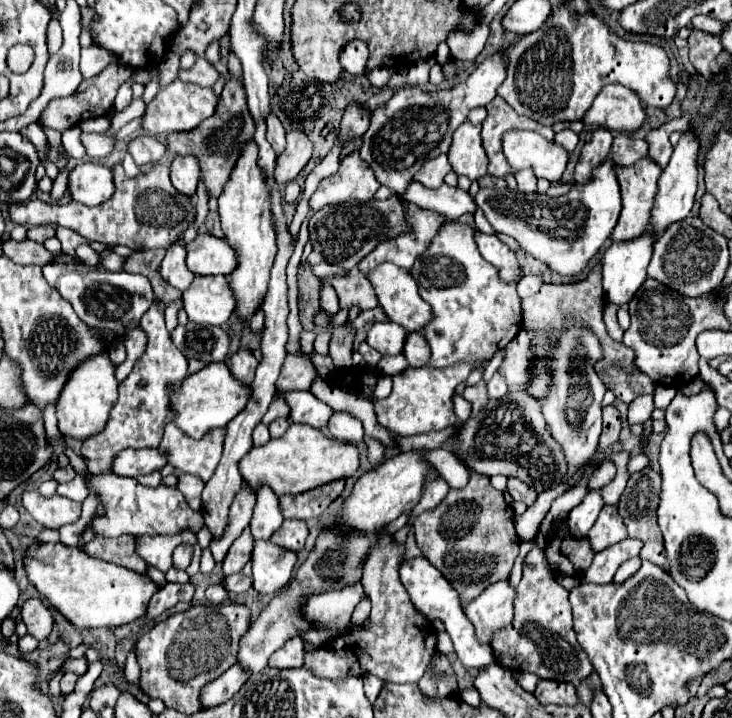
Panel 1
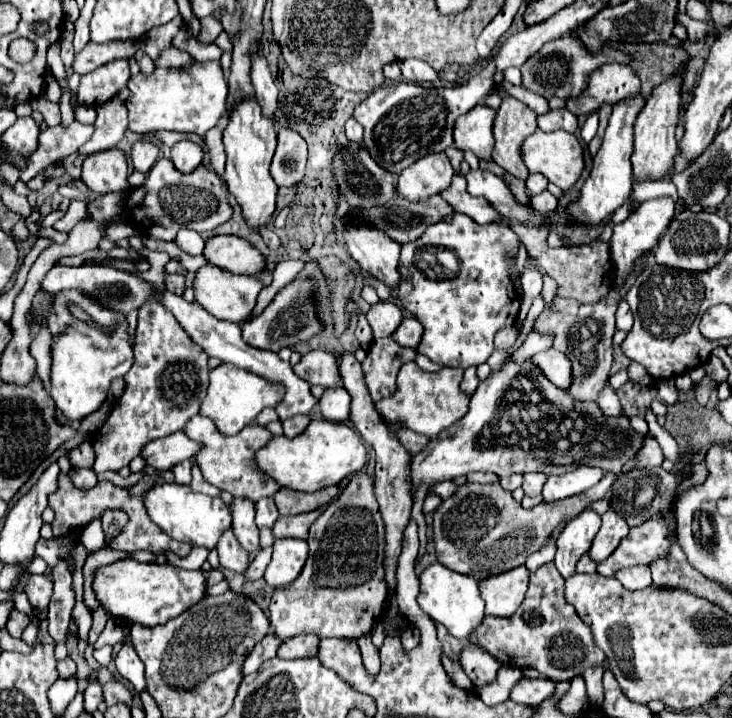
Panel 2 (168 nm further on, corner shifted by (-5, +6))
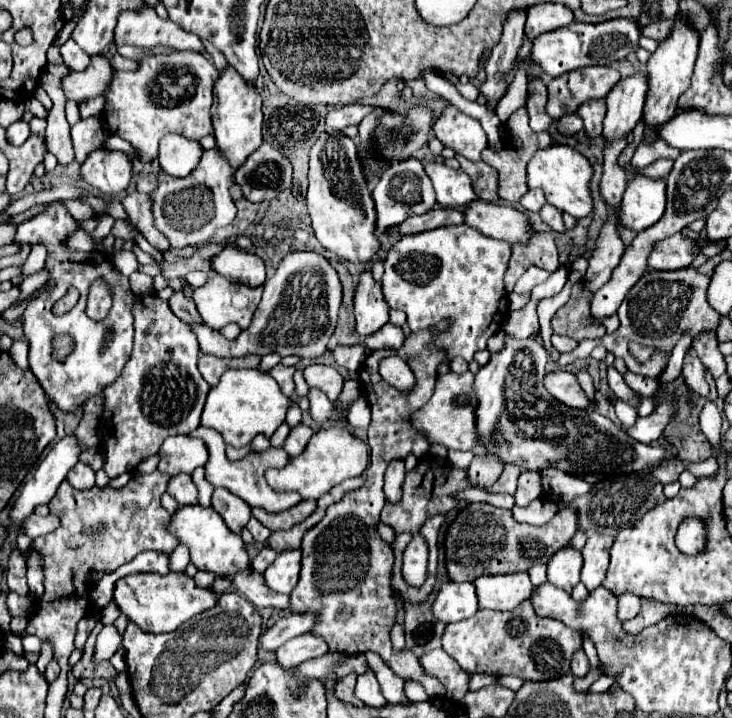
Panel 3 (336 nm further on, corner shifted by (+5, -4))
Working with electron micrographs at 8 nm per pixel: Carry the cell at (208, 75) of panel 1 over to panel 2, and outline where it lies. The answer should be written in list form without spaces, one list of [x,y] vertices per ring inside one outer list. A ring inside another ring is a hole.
[[[167,48],[159,54],[159,58],[155,60],[155,66],[165,66],[165,68],[183,68],[187,64],[191,64],[191,56],[187,52],[175,50],[175,48]]]

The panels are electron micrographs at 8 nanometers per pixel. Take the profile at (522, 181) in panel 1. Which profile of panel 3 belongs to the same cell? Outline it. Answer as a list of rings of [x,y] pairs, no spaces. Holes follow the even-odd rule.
[[[529,190],[519,202],[521,202],[521,206],[523,206],[525,210],[529,210],[529,212],[539,212],[541,206],[545,204],[545,196],[543,196],[541,190]]]

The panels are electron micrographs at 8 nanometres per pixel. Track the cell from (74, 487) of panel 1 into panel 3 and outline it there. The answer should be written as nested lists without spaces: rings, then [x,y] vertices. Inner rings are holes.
[[[77,462],[77,466],[73,466],[73,470],[69,470],[69,474],[67,474],[67,482],[77,490],[93,488],[95,486],[95,472],[87,464]]]

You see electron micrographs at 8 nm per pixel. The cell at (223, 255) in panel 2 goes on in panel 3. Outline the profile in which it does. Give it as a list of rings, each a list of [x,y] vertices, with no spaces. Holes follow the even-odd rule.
[[[223,248],[223,252],[209,258],[211,268],[229,278],[231,282],[241,282],[245,286],[261,286],[265,282],[265,264],[259,256],[249,254],[239,248]]]

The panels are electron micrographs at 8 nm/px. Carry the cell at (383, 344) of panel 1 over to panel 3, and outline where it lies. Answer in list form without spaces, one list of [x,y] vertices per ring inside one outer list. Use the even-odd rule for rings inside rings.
[[[371,272],[361,274],[355,292],[355,320],[357,320],[357,334],[361,336],[361,340],[381,330],[381,326],[389,322],[387,308],[389,306],[383,298],[381,286],[373,280]]]

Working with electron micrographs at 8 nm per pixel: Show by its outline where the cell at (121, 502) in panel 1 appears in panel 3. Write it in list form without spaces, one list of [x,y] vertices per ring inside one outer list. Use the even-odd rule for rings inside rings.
[[[199,504],[197,506],[181,506],[171,514],[167,530],[169,530],[169,534],[175,534],[179,544],[189,548],[191,562],[199,570],[233,576],[235,572],[249,566],[249,556],[245,552],[243,540],[225,526],[223,518],[213,508],[203,508]]]

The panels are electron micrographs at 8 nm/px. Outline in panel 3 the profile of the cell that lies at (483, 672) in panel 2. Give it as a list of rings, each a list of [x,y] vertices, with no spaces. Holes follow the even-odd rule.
[[[433,650],[421,656],[423,668],[437,676],[445,688],[447,688],[447,698],[453,702],[461,702],[461,698],[469,692],[469,678],[471,674],[465,674],[457,662],[453,662],[445,650]]]

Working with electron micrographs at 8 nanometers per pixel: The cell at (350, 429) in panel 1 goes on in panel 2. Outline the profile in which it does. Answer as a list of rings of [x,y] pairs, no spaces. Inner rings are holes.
[[[327,388],[319,400],[319,410],[325,420],[331,422],[347,422],[349,416],[349,404],[351,396],[347,394],[345,388]]]

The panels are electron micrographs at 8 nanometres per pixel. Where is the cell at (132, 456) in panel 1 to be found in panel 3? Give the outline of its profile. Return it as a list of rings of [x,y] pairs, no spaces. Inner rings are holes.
[[[173,436],[165,438],[159,448],[159,466],[157,470],[169,476],[175,474],[191,474],[195,468],[207,462],[207,448],[201,440],[189,436]]]

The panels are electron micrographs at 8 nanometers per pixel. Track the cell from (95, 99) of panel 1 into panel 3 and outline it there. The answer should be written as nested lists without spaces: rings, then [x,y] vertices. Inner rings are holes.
[[[95,56],[87,70],[83,72],[71,72],[63,80],[63,90],[69,100],[75,100],[77,104],[103,96],[109,88],[109,78],[113,76],[113,68],[105,56]]]

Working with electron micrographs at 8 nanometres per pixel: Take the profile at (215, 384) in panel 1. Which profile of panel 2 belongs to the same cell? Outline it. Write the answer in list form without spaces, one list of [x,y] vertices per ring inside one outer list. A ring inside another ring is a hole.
[[[221,364],[219,368],[211,370],[209,378],[211,378],[211,384],[209,384],[209,390],[201,404],[199,414],[209,416],[221,434],[241,432],[245,426],[249,426],[255,420],[255,416],[263,408],[275,408],[285,396],[283,384],[269,382],[267,378],[247,372],[243,368],[235,368],[233,364]]]

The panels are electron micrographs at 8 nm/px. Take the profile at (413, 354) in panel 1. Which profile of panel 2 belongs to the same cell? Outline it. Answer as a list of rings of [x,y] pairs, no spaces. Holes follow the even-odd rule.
[[[407,316],[401,320],[399,328],[393,332],[393,340],[401,346],[409,346],[409,348],[417,348],[419,340],[423,336],[423,328],[419,324],[419,320],[415,320],[413,316]]]

